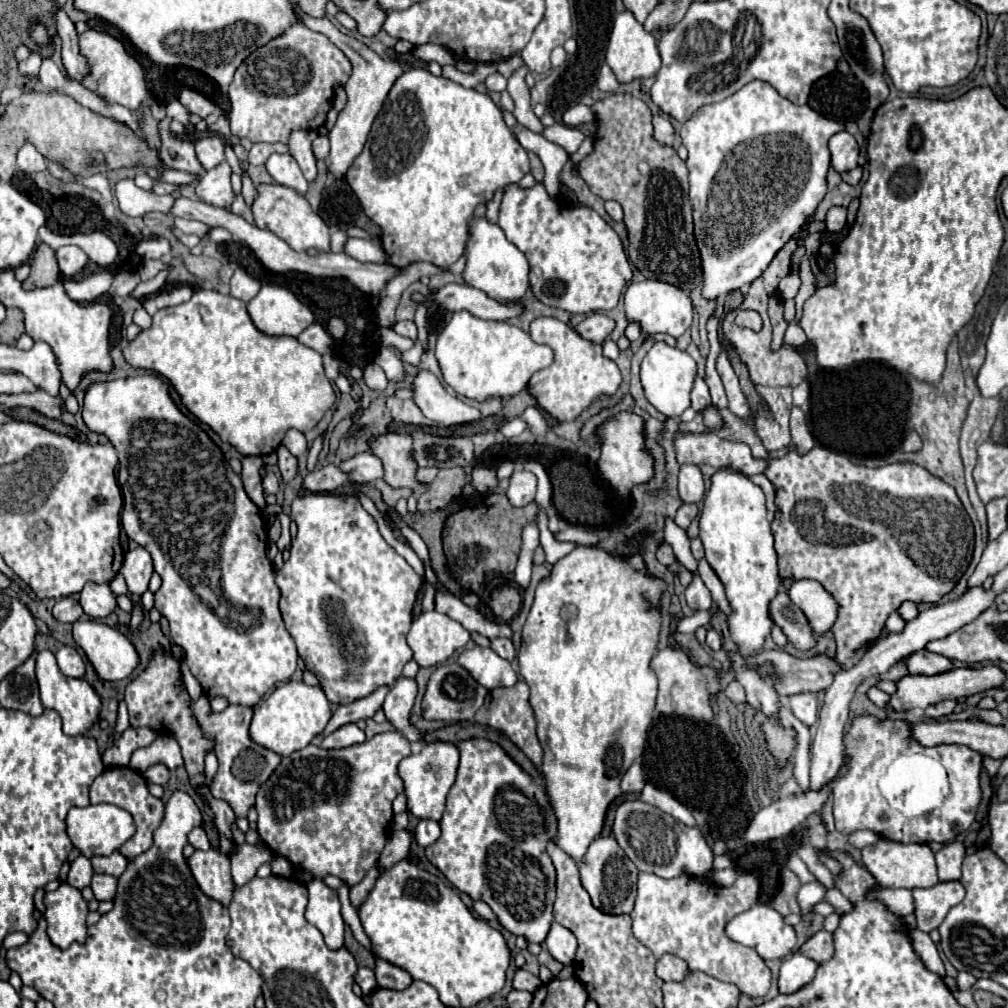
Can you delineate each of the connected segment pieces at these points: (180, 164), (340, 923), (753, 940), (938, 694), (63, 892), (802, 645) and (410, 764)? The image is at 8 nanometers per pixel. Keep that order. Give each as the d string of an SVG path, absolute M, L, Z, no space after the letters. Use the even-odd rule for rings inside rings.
M164 119L158 123L158 129L160 129L160 159L170 167L170 169L178 169L178 171L190 171L190 173L196 173L196 175L204 175L206 171L200 167L200 161L196 159L196 153L194 153L194 143L186 141L186 139L180 139L176 137L172 131L170 131L170 121Z
M320 879L308 883L310 903L306 909L306 919L318 927L324 943L330 949L344 947L344 919L340 915L340 901L334 889L326 887Z
M754 905L752 909L736 915L728 925L726 925L726 935L728 939L752 947L764 961L768 959L782 959L786 955L790 955L796 949L796 933L794 927L784 923L784 917L774 911L768 905Z
M994 665L992 667L982 667L982 669L952 669L944 675L934 675L934 677L906 675L904 679L898 681L898 691L890 699L890 707L894 711L908 711L908 709L914 709L914 707L926 709L928 705L934 705L934 703L944 701L944 699L968 697L968 695L974 695L974 693L988 691L992 687L1000 687L1004 683L1004 679L1006 679L1004 671L994 667Z
M62 883L56 891L44 895L44 905L48 909L48 937L50 941L60 947L68 949L74 941L84 943L86 941L86 915L88 915L88 903L80 895L80 891L68 883Z
M780 591L780 595L776 595L776 599L772 601L772 607L770 607L770 615L772 615L772 621L782 627L784 635L798 651L808 651L816 645L818 635L808 625L808 619L800 611L800 607L796 607L788 599L788 593Z
M434 741L430 745L424 745L416 753L412 753L400 761L398 771L404 781L404 793L408 797L408 811L414 817L434 819L434 821L442 819L442 813L446 809L446 795L456 781L458 761L460 761L458 745L444 743L444 741Z

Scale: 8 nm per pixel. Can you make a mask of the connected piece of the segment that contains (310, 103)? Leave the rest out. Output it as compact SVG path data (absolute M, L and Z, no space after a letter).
M300 23L290 25L282 35L252 51L236 69L234 81L228 89L232 135L238 139L248 137L252 143L286 143L292 131L316 131L326 123L326 115L332 107L334 87L340 83L346 85L350 73L350 61L334 43L330 43L326 35L314 33Z

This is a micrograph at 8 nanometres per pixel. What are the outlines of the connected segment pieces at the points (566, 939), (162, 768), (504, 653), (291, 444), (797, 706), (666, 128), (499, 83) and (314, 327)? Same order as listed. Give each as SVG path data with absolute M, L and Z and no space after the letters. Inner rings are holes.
M552 923L550 933L548 933L548 937L546 937L544 943L546 943L550 955L552 955L556 961L560 961L560 963L564 963L564 965L568 965L568 963L574 961L576 947L578 947L576 937L574 937L572 931L568 931L566 927L560 927L560 923Z
M158 763L158 765L152 765L152 767L144 773L144 777L146 777L146 781L150 781L150 783L166 785L166 783L168 783L168 779L170 779L170 771L168 771L168 767L166 767L166 765Z
M494 637L490 639L490 649L494 649L502 659L508 659L512 661L514 659L514 645L510 639L504 639L504 637Z
M290 429L282 441L282 445L296 457L300 457L302 453L306 453L308 449L308 443L306 443L306 437L298 431L298 429Z
M800 693L790 697L790 709L792 713L804 723L804 725L814 725L818 719L818 701L814 693Z
M654 117L654 137L664 143L664 145L672 145L674 141L674 129L670 125L668 119L664 117Z
M496 72L489 75L484 84L489 92L502 92L507 87L507 79Z
M320 323L308 325L308 327L298 335L298 339L300 339L300 343L304 343L304 345L310 347L310 349L316 349L318 353L328 353L328 351L332 349L332 343L334 343L332 335L330 335L330 333L326 331L326 327L320 325Z

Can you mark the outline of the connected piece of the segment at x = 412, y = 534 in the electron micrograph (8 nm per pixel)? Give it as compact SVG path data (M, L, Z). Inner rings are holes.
M407 525L400 528L400 532L407 539L409 545L418 555L418 557L425 563L430 565L429 552L426 544L419 534Z

